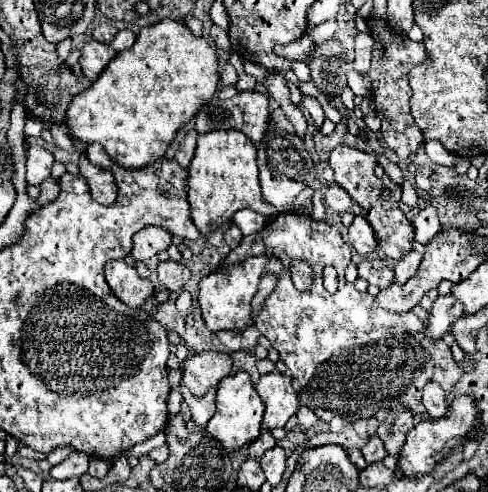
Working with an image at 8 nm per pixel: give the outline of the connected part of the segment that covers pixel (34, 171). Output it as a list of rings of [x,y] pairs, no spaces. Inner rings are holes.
[[[30,146],[26,154],[26,182],[38,186],[44,178],[50,176],[54,156],[42,146]]]

